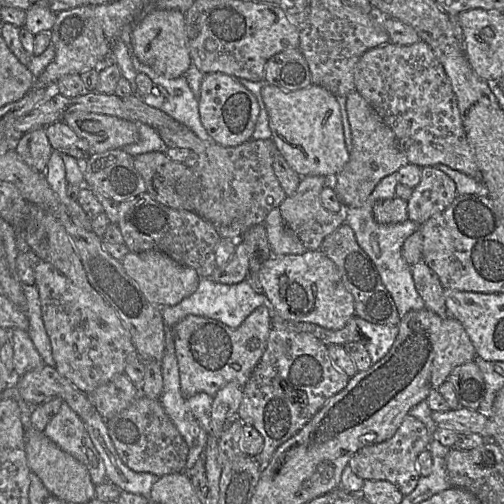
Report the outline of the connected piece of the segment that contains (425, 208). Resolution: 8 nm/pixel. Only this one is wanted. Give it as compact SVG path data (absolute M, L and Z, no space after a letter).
M422 167L420 182L407 201L408 219L422 225L446 209L457 195L455 182L447 174L436 167Z

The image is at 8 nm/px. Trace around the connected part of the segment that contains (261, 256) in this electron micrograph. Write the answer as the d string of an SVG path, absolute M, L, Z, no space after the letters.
M264 223L248 228L239 240L247 245L249 268L246 280L256 293L264 294L259 272L263 264L273 256Z

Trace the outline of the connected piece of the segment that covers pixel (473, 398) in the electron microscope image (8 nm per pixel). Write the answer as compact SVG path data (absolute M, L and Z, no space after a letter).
M469 361L455 367L447 380L453 385L459 407L476 410L485 396L482 373L475 363Z

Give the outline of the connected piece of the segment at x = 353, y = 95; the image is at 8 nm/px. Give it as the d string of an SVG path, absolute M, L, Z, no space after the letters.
M356 90L350 92L346 98L352 151L349 154L348 162L340 172L330 179L328 185L333 186L342 204L347 207L360 207L384 177L397 172L409 162L399 148L394 132L383 122L370 104Z

